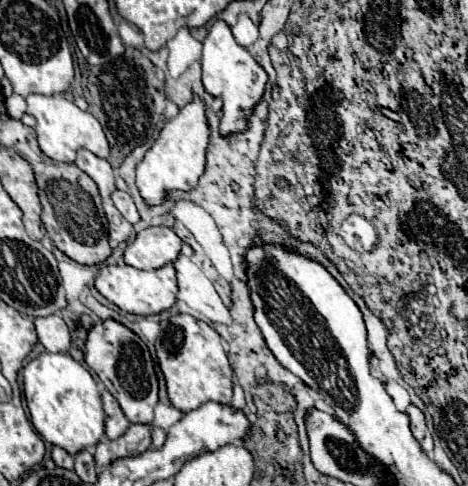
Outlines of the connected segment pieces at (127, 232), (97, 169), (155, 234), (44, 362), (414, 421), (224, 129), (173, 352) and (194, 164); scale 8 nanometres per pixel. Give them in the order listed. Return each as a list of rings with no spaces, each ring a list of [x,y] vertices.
[[[110,200],[104,202],[104,212],[106,212],[106,218],[108,218],[108,236],[110,236],[110,246],[116,248],[118,244],[126,242],[126,240],[132,236],[134,228],[132,228],[130,222],[126,222],[126,220],[120,216],[120,212],[116,210],[116,206],[114,206]]]
[[[80,150],[78,156],[76,156],[76,166],[80,170],[84,170],[98,184],[102,198],[110,198],[112,196],[112,192],[116,190],[114,170],[104,158],[98,158],[92,152],[88,152],[88,150]]]
[[[152,226],[138,232],[136,240],[124,250],[124,262],[140,270],[154,270],[174,262],[180,254],[182,240],[166,226]]]
[[[42,352],[24,368],[24,396],[38,434],[52,446],[64,448],[70,456],[96,446],[104,436],[104,410],[98,386],[90,372],[70,354]]]
[[[410,404],[410,406],[406,408],[406,412],[408,412],[408,416],[410,416],[410,428],[412,428],[414,438],[416,438],[416,440],[422,440],[424,434],[426,434],[424,412],[422,412],[418,406],[414,406],[414,404]]]
[[[216,20],[204,40],[202,82],[204,82],[204,88],[212,96],[222,96],[222,100],[224,100],[224,104],[222,104],[224,116],[220,122],[220,134],[232,134],[232,132],[246,130],[248,116],[250,116],[254,104],[262,98],[266,80],[268,80],[266,72],[254,62],[254,58],[248,54],[248,50],[234,40],[230,26],[224,20]]]
[[[176,314],[160,322],[162,334],[156,340],[156,356],[160,368],[166,376],[168,396],[172,406],[182,412],[196,410],[198,406],[214,400],[220,404],[232,402],[232,368],[228,356],[222,348],[220,334],[206,322],[188,316]]]
[[[198,94],[178,110],[178,114],[164,124],[158,140],[146,152],[144,160],[138,164],[136,184],[142,198],[148,204],[160,204],[168,190],[192,190],[198,184],[198,178],[204,172],[206,148],[210,140],[210,126],[206,118],[206,106]]]

